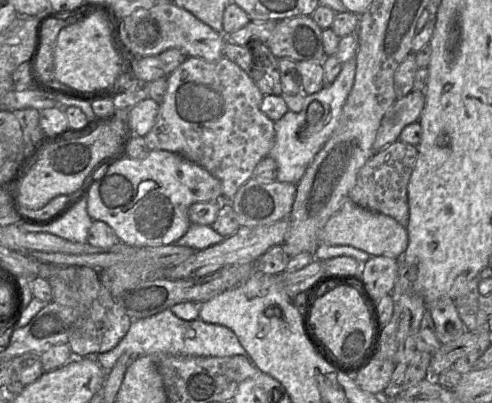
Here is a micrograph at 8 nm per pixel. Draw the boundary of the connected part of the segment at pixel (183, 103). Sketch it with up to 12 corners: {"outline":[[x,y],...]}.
{"outline":[[226,57],[166,79],[148,148],[231,202],[275,142],[264,95]]}

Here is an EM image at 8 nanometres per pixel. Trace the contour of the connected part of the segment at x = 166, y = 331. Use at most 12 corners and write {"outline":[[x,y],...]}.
{"outline":[[175,316],[132,320],[95,359],[108,372],[124,353],[245,357],[231,329]]}

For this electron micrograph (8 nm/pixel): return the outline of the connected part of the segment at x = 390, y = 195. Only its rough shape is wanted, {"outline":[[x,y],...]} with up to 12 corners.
{"outline":[[399,140],[375,152],[348,198],[409,220],[416,146]]}

